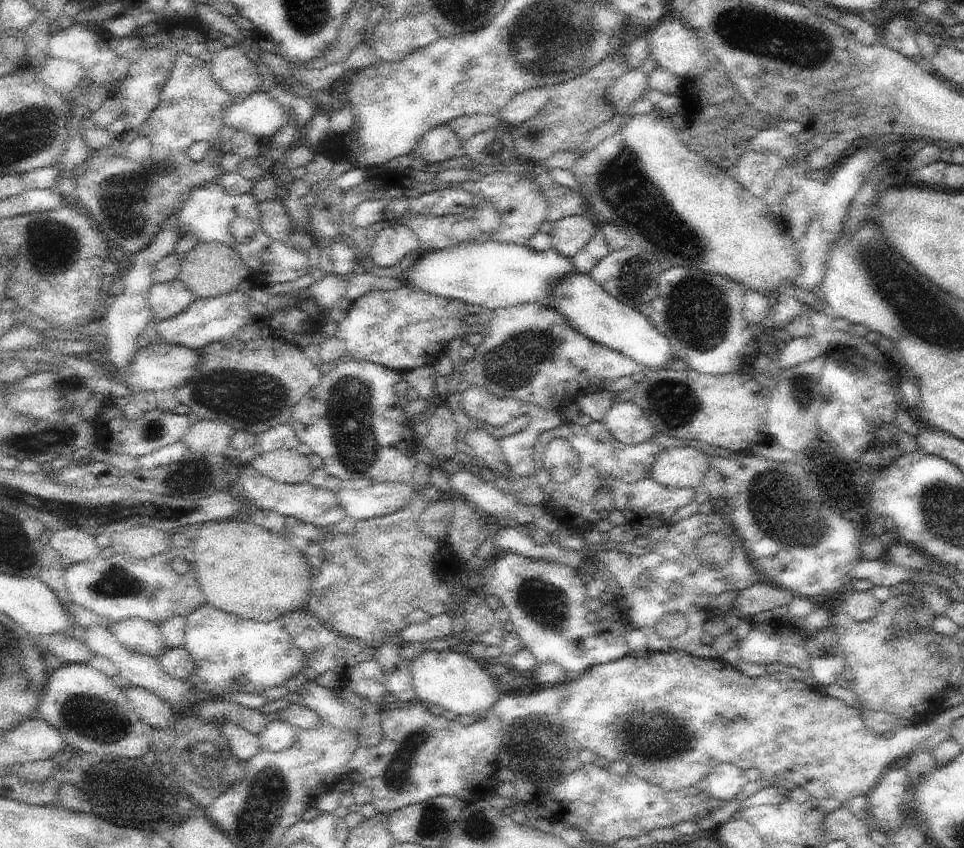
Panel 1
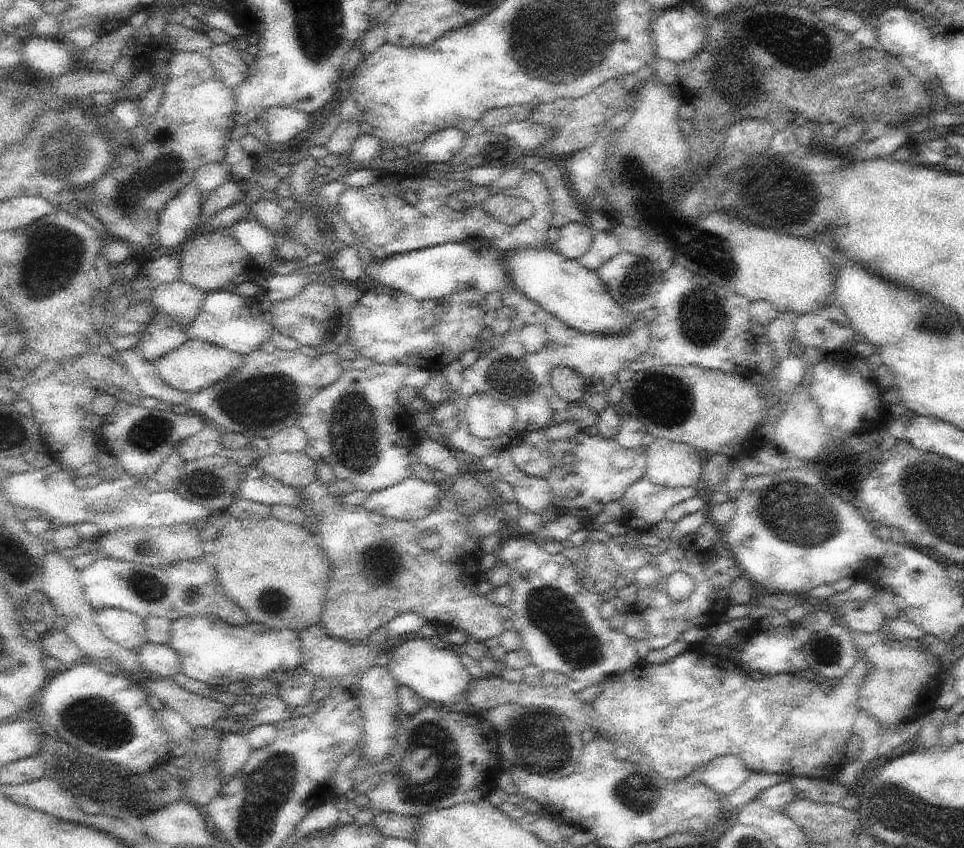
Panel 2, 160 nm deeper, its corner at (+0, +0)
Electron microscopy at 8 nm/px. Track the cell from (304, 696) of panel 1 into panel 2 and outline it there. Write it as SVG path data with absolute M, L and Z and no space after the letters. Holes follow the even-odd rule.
M298 665L292 674L279 682L279 694L282 700L285 700L289 706L301 707L311 702L312 690L317 678L301 665Z

